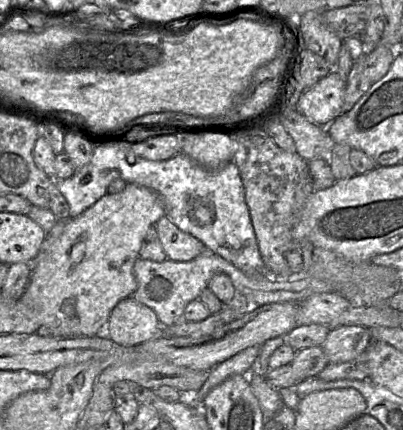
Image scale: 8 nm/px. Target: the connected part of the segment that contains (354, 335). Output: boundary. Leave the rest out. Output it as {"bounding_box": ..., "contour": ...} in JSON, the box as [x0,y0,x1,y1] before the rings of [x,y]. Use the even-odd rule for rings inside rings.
{"bounding_box":[322,325,372,364],"contour":[[[347,325],[331,329],[322,349],[329,364],[337,364],[357,359],[372,342],[370,328]]]}

